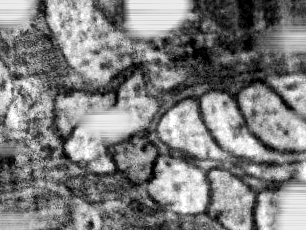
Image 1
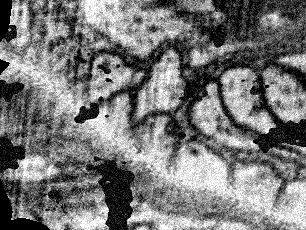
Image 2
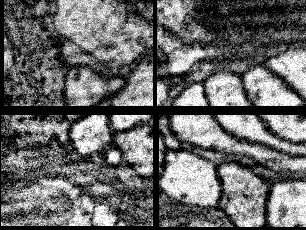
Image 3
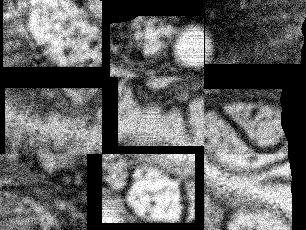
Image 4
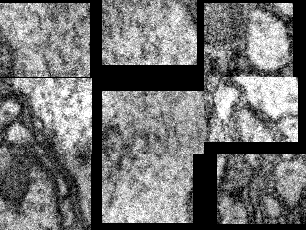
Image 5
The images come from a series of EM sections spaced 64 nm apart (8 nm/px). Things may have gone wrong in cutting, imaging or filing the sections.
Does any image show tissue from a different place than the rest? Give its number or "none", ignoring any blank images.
5

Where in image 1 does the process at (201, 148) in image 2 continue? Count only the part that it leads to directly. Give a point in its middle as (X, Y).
(183, 189)

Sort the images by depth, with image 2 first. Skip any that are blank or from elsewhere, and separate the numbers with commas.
2, 3, 4, 1

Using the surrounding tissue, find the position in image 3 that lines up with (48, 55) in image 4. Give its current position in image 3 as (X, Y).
(77, 48)

